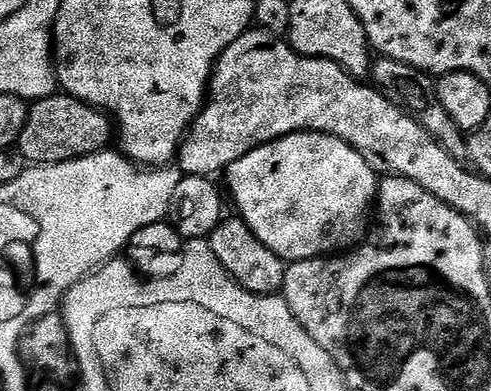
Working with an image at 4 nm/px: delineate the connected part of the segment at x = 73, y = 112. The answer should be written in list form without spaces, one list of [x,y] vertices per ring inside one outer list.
[[[67,93],[51,95],[49,99],[37,99],[28,108],[26,125],[20,134],[18,149],[25,164],[65,163],[105,150],[114,139],[114,127],[109,116],[81,99]]]

